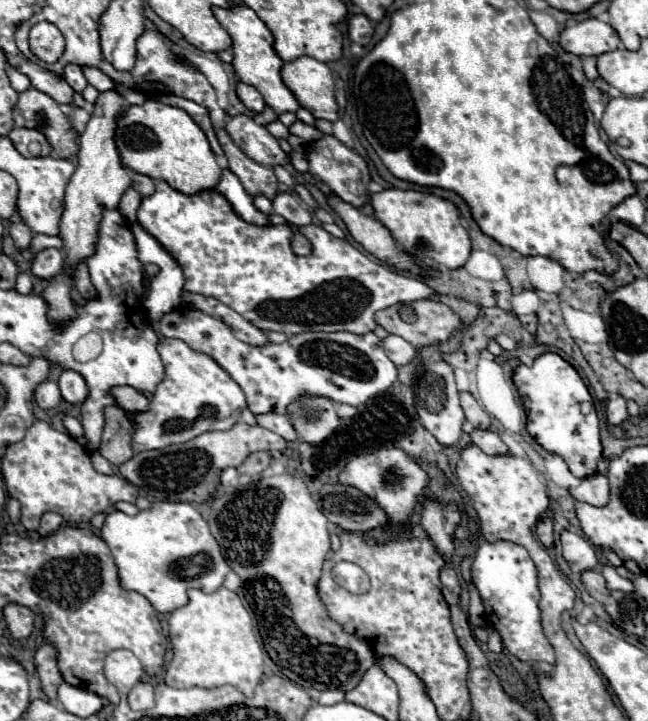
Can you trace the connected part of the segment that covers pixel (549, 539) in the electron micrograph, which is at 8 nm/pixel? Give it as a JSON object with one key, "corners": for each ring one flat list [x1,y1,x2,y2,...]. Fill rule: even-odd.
{"corners":[[541,517,535,525,535,533,545,547,553,547,553,521,551,517]]}

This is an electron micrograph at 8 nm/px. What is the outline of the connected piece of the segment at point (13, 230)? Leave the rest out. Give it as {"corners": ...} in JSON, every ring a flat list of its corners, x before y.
{"corners":[[23,221,11,223,9,235,11,235,11,239,15,241,15,247,17,247,19,251,21,251,21,249,27,249,29,243,31,243,31,237,33,237,33,233,29,231,29,227,27,227]]}

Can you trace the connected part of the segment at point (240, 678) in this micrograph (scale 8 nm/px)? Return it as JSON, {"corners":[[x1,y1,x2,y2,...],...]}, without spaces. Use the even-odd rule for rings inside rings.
{"corners":[[225,587,217,589,215,593,203,593,201,589,189,589,189,603,171,613,169,639,171,639,171,645,173,645,173,659,177,659,177,663,171,663,169,669,165,671,165,683,171,685,171,687,213,689,213,687,219,687,219,685,233,685,243,695,251,697,253,689,261,681,263,649,261,649,261,645,255,637,251,615,243,607,241,599]]}

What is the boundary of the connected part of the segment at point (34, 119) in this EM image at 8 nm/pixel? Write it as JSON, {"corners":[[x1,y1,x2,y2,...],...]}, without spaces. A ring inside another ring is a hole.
{"corners":[[33,87,19,93,13,109,13,121,17,127,39,129,53,145,53,157,73,159,79,151,75,143,77,135,73,133,61,105]]}

